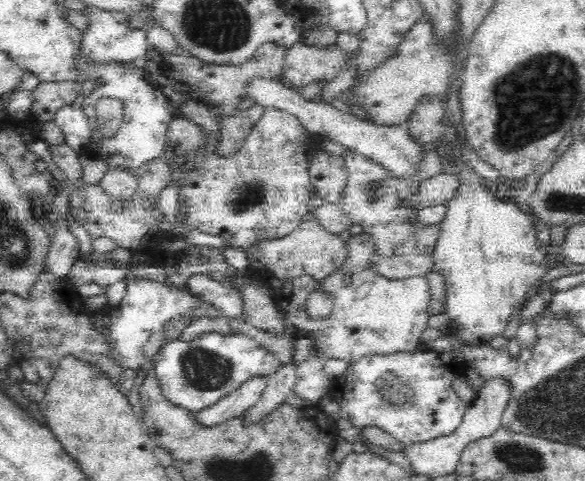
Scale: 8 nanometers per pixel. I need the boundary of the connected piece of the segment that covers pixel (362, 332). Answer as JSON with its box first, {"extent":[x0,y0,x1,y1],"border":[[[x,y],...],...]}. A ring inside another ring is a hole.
{"extent":[282,233,432,362],"border":[[[366,233],[351,236],[347,240],[350,256],[346,266],[337,270],[323,281],[323,290],[335,301],[327,318],[311,318],[307,310],[307,296],[315,292],[314,279],[309,275],[293,279],[282,299],[286,300],[285,323],[307,330],[313,346],[325,359],[339,358],[347,362],[372,354],[395,354],[419,350],[421,333],[427,328],[431,316],[432,295],[426,276],[413,276],[401,280],[387,279],[369,269],[374,256],[374,241]],[[347,278],[351,284],[347,284]]]}

